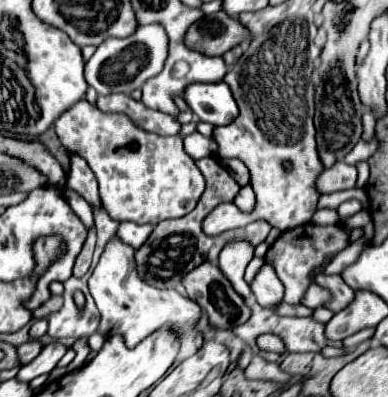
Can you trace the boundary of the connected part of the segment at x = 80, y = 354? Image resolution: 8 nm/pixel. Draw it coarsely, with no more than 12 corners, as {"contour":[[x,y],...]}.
{"contour":[[79,338],[73,344],[77,352],[75,360],[69,364],[67,372],[73,372],[75,368],[83,366],[89,346],[87,338]]}

